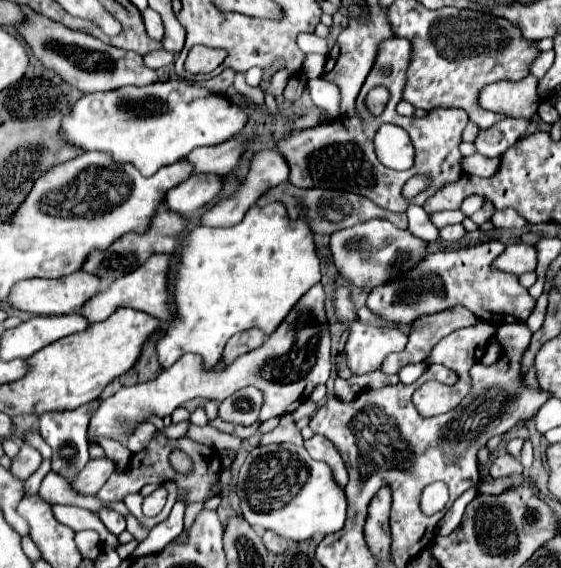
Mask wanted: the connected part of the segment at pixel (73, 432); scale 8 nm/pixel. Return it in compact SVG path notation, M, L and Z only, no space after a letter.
M90 401L78 409L72 411L54 411L54 413L44 413L40 415L40 435L44 437L44 441L52 447L52 471L56 471L58 475L66 477L68 481L74 477L74 473L78 473L78 469L82 469L88 463L88 445L86 445L86 429L88 423L92 419L92 415L96 413L96 409L100 407L98 401Z

